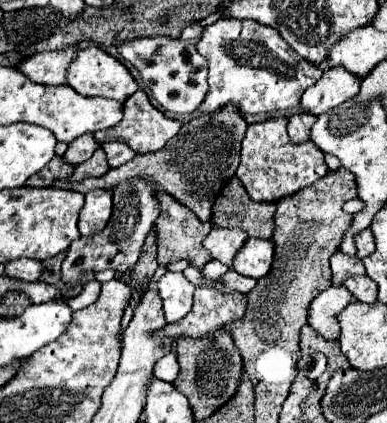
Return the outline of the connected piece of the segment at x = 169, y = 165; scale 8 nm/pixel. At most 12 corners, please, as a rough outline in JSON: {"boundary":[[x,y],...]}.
{"boundary":[[233,107],[187,121],[157,153],[53,187],[141,179],[213,223],[247,129]]}

